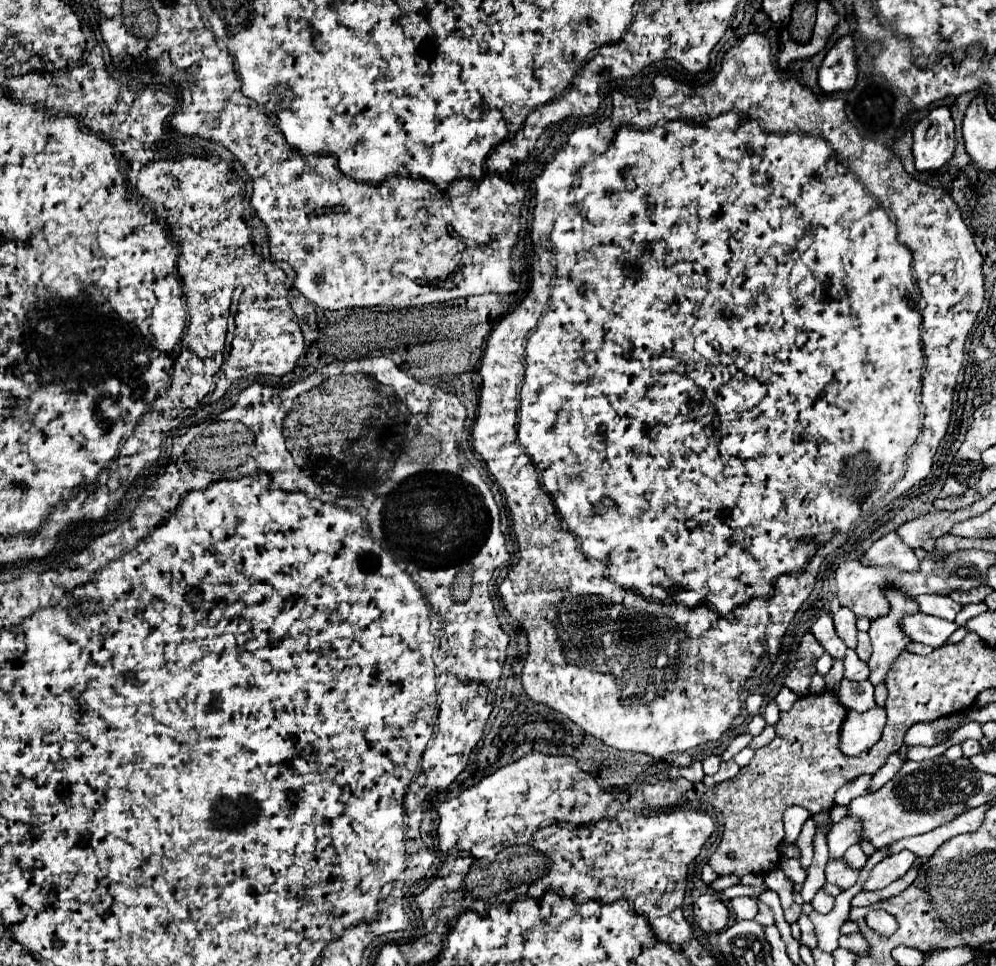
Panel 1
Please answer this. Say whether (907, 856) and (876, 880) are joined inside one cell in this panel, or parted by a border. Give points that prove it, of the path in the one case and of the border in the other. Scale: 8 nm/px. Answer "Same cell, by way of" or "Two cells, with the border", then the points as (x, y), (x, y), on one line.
Same cell, by way of (891, 870)

